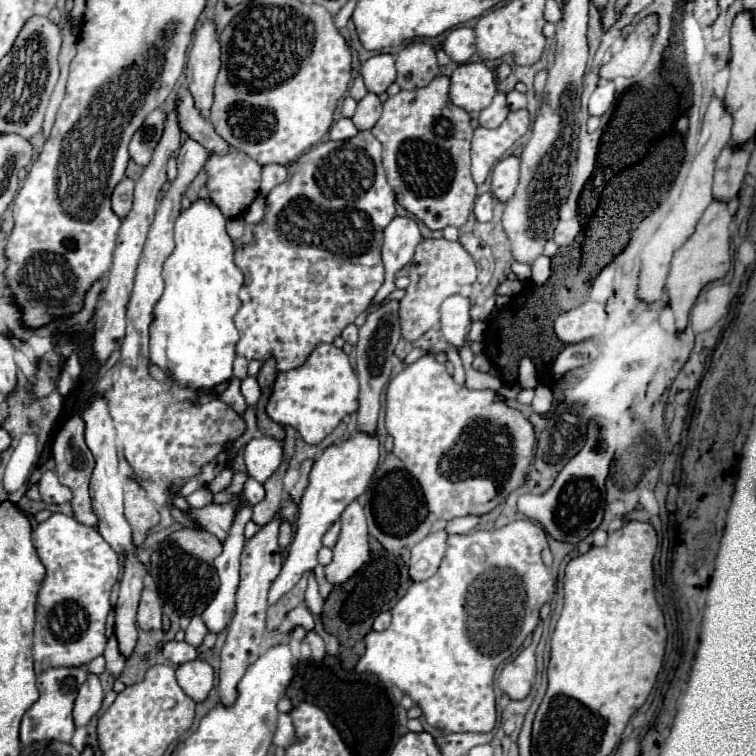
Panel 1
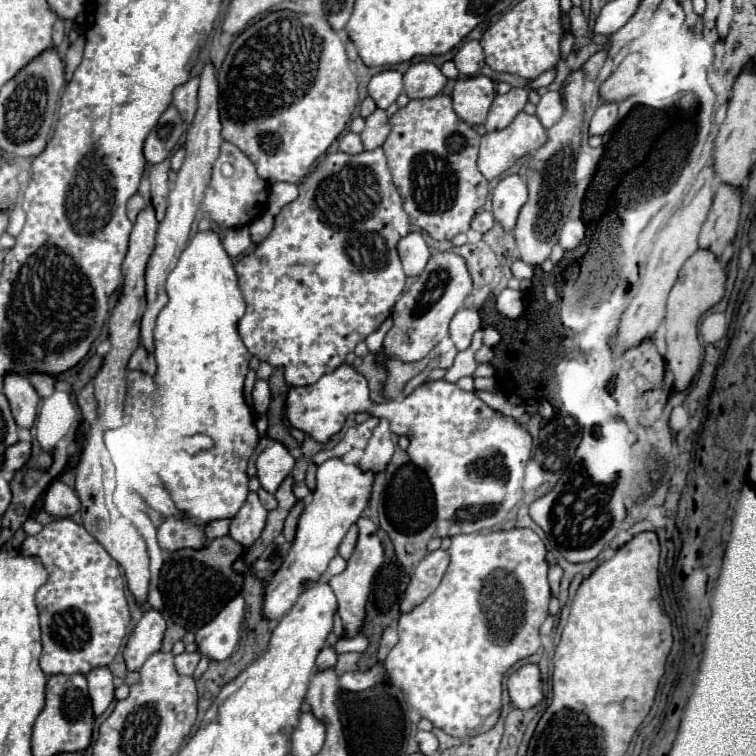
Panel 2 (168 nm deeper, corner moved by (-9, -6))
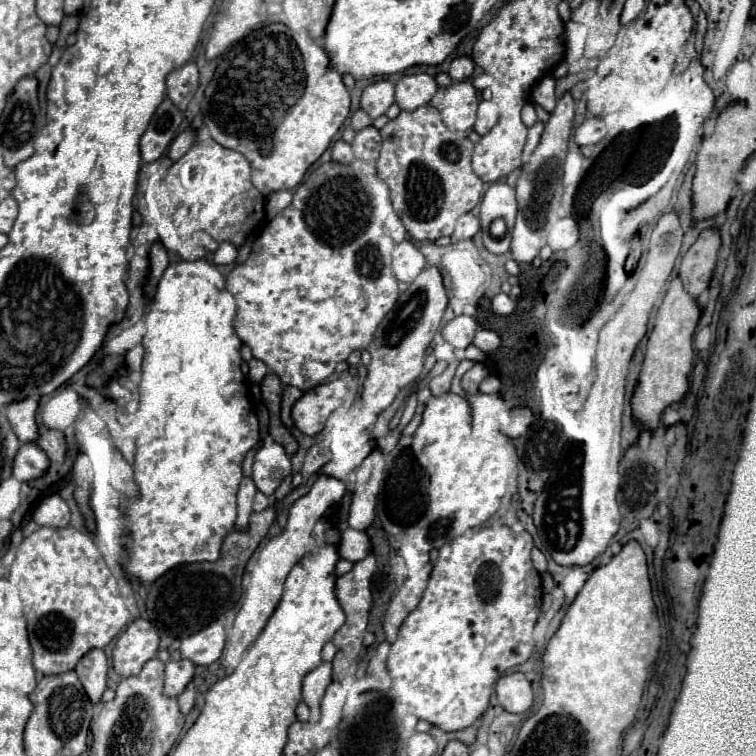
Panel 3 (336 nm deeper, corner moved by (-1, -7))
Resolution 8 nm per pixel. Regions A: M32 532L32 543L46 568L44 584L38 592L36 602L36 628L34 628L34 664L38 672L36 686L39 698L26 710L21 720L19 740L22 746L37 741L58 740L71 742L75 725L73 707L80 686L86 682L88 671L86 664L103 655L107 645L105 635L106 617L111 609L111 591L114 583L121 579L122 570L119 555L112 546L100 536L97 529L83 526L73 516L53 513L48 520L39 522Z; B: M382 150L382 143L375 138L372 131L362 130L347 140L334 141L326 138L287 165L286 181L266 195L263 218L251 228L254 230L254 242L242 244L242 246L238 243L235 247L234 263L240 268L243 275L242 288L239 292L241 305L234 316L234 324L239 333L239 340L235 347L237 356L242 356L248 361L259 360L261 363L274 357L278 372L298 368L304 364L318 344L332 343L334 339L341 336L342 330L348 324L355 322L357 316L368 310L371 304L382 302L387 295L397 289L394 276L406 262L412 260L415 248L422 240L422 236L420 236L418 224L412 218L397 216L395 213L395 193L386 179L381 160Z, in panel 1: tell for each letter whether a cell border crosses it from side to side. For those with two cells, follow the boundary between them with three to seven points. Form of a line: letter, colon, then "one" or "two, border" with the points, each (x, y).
A: two, border (84, 667), (82, 665), (52, 666), (38, 672)
B: two, border (396, 215), (382, 231), (380, 255), (384, 267), (384, 278), (373, 295), (371, 303)

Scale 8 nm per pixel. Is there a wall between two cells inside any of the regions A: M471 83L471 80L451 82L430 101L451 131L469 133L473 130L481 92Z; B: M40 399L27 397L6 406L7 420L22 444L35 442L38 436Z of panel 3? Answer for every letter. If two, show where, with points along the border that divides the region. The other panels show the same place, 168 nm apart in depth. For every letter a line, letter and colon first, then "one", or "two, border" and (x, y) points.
A: one
B: one

